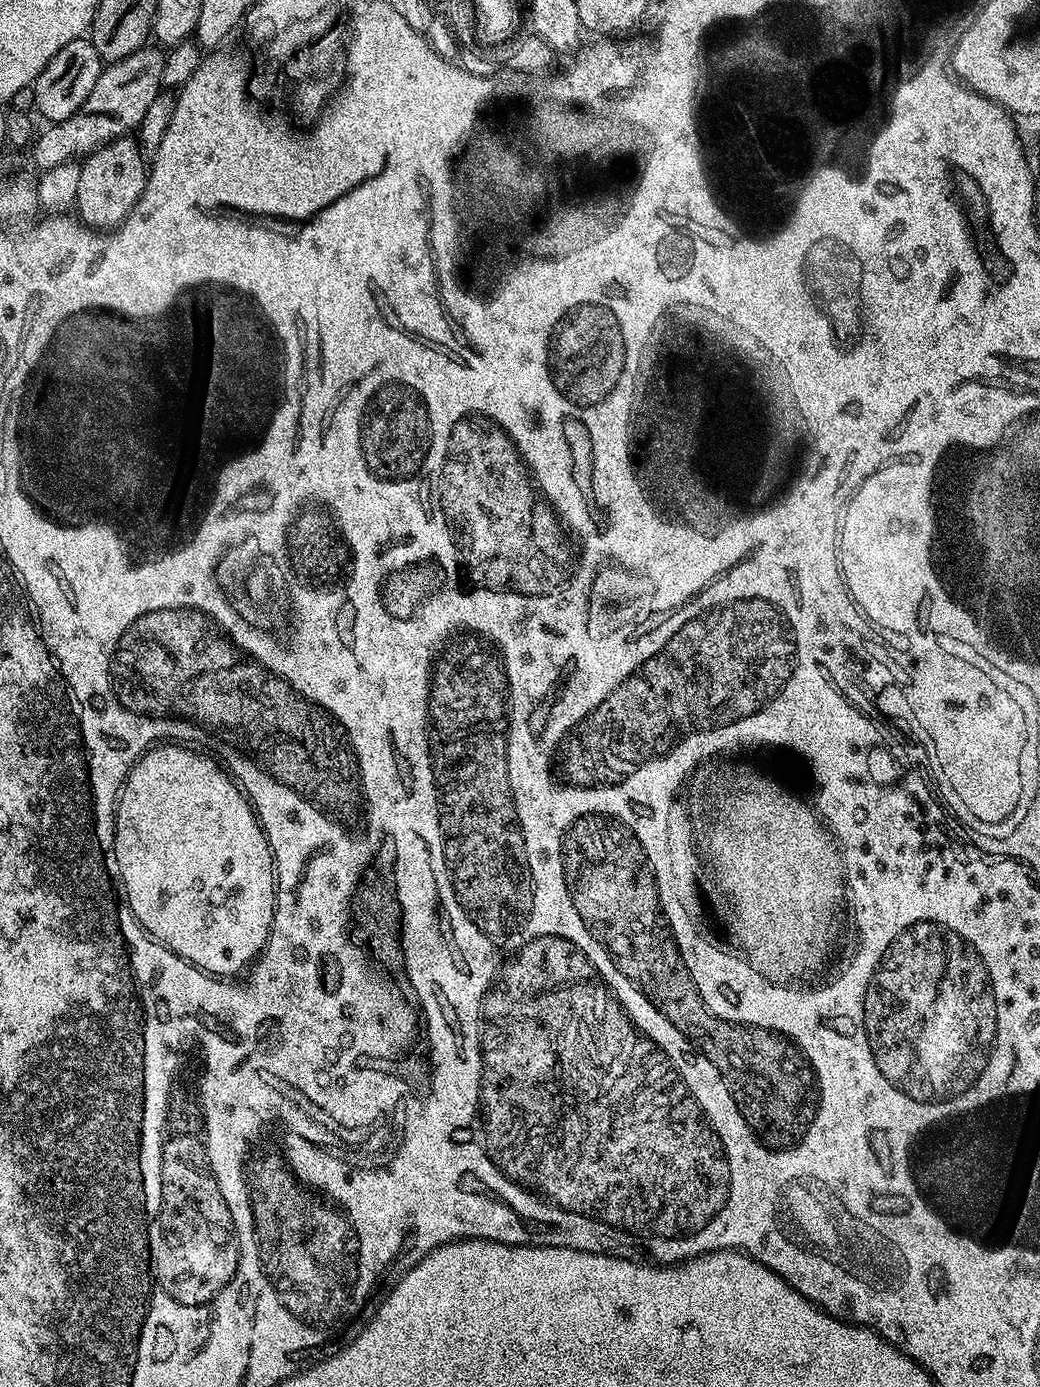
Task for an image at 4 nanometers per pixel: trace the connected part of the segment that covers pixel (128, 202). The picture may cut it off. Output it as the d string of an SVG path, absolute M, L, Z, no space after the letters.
M131 135L120 136L83 157L78 174L75 215L93 230L115 230L132 213L148 181L146 157Z

